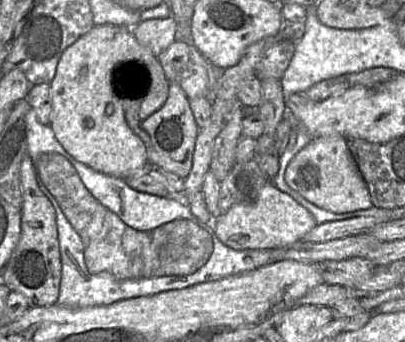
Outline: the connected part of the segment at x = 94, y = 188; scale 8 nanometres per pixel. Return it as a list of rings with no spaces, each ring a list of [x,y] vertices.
[[[32,107],[25,116],[25,123],[27,154],[32,160],[38,185],[56,212],[62,264],[57,304],[75,308],[108,305],[123,299],[149,296],[222,279],[279,261],[277,255],[282,248],[230,248],[216,236],[214,222],[200,221],[179,198],[137,191],[125,179],[101,173],[77,161],[57,140],[51,126],[38,120]]]

